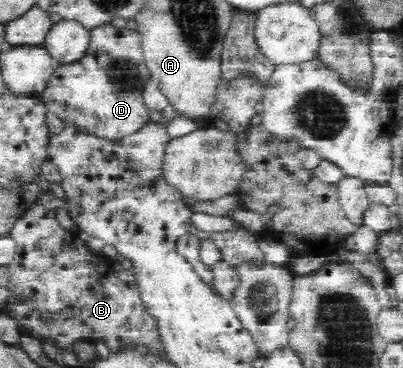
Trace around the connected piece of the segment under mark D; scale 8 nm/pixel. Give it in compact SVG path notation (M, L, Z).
M105 23L93 28L90 35L91 44L88 55L75 63L56 66L48 89L41 96L42 101L47 110L53 110L62 120L77 120L79 126L83 126L87 132L93 132L97 136L120 138L125 134L135 133L149 121L141 89L150 76L145 60L143 60L139 33L131 25L117 29L110 23Z

